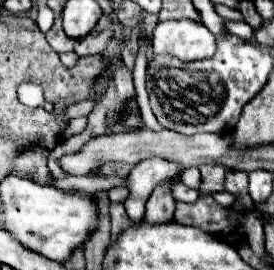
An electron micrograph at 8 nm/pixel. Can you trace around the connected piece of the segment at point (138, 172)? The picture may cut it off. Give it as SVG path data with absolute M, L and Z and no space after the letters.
M149 158L133 166L133 170L127 176L129 196L125 200L125 210L135 222L143 218L145 202L153 192L153 188L165 180L175 180L177 170L179 170L177 164L167 162L163 158Z

